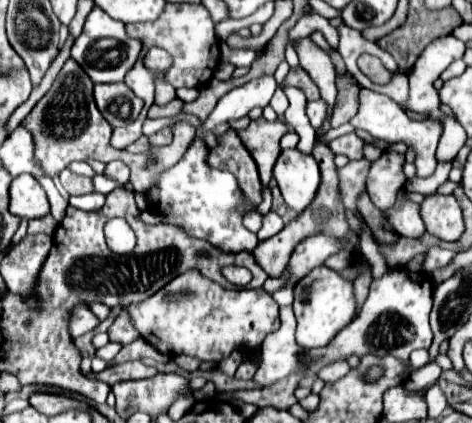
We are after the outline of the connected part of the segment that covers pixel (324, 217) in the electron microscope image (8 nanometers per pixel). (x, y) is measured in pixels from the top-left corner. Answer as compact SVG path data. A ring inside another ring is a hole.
M316 141L312 147L312 155L320 165L320 173L322 173L322 181L318 187L318 195L314 197L314 203L310 203L296 219L292 219L276 237L270 237L266 241L260 241L258 247L252 251L256 263L266 271L268 277L280 277L284 273L284 267L288 265L290 253L294 251L294 247L304 241L306 237L312 237L314 233L330 233L334 237L344 237L348 233L348 221L344 217L344 207L340 203L340 193L338 193L338 173L334 167L334 153L322 143Z

